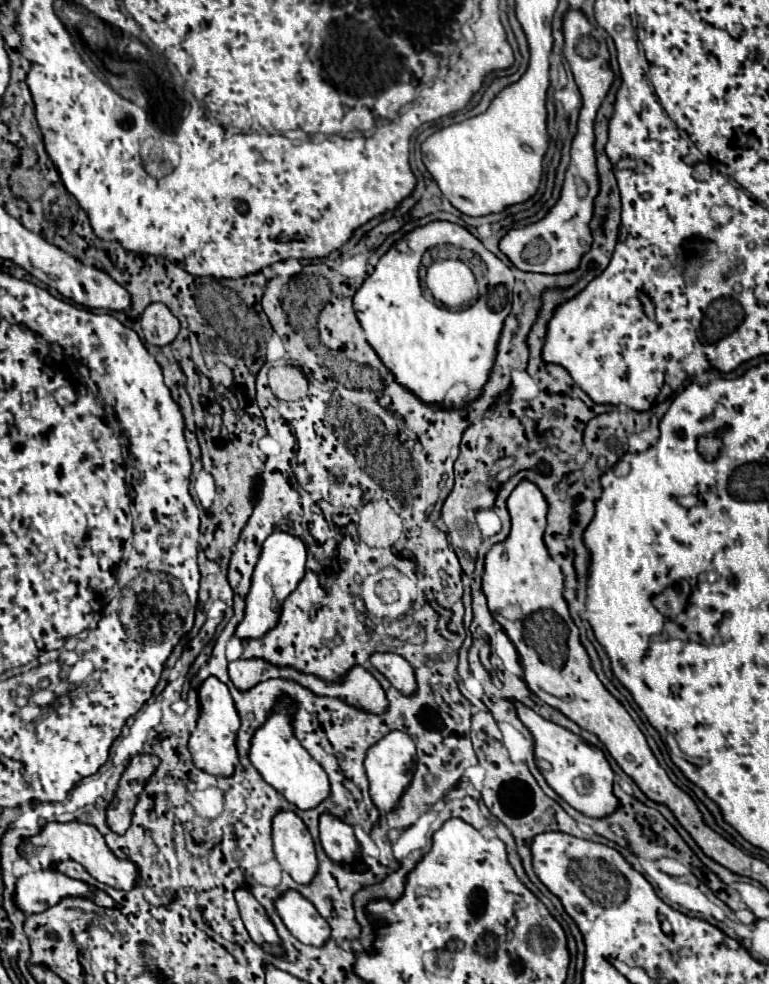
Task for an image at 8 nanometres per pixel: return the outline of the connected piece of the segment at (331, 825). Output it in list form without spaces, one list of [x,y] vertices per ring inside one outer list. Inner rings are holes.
[[[329,812],[319,818],[319,838],[323,850],[335,862],[353,862],[359,856],[359,844],[353,828]]]

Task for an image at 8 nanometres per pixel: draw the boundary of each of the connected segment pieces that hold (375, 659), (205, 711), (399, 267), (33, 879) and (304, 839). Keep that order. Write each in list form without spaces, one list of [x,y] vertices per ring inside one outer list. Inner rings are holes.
[[[375,652],[371,656],[371,664],[403,694],[413,694],[417,688],[415,674],[411,664],[393,652]]]
[[[209,676],[199,690],[199,704],[201,704],[201,714],[197,720],[197,728],[189,738],[189,752],[195,760],[195,766],[207,774],[231,776],[239,762],[237,748],[235,748],[235,736],[239,730],[239,714],[229,694],[229,688],[215,676]]]
[[[435,220],[411,230],[379,258],[373,274],[355,292],[353,306],[365,330],[367,342],[373,346],[383,364],[395,374],[397,382],[425,402],[443,402],[447,390],[457,382],[467,384],[469,396],[477,396],[481,392],[493,368],[503,320],[511,310],[511,292],[513,274],[509,266],[497,260],[495,254],[491,254],[467,228],[453,222]],[[439,244],[470,250],[481,258],[487,268],[485,276],[489,278],[489,292],[473,306],[459,312],[459,332],[447,332],[447,308],[427,302],[417,282],[417,268],[423,252]]]
[[[51,868],[19,876],[13,900],[21,912],[35,914],[55,906],[65,896],[91,896],[99,906],[117,906],[105,892],[87,886],[85,882],[67,878]]]
[[[279,810],[275,814],[275,818],[273,818],[273,846],[275,846],[275,858],[279,860],[281,868],[285,872],[289,872],[297,884],[309,884],[317,872],[317,856],[315,856],[313,838],[307,832],[307,826],[303,824],[303,820],[295,812]]]

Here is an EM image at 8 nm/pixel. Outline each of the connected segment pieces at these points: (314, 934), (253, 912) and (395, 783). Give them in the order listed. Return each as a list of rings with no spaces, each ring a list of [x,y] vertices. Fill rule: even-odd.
[[[285,890],[277,900],[275,900],[277,914],[281,916],[283,924],[287,930],[305,944],[311,946],[321,946],[329,940],[331,928],[329,924],[319,916],[315,906],[301,896],[295,890]]]
[[[237,888],[235,890],[235,902],[239,906],[239,914],[241,920],[251,936],[251,940],[255,944],[273,944],[275,954],[283,954],[281,946],[279,946],[279,936],[275,932],[275,926],[271,924],[271,920],[267,918],[263,906],[255,900],[255,896],[247,890],[247,888]]]
[[[389,732],[387,736],[383,736],[379,742],[375,742],[365,756],[365,772],[369,778],[369,790],[371,790],[371,798],[375,802],[375,806],[379,808],[381,814],[393,810],[393,806],[397,804],[399,796],[403,794],[403,790],[409,786],[411,776],[413,776],[413,768],[415,768],[415,744],[409,738],[407,732]]]

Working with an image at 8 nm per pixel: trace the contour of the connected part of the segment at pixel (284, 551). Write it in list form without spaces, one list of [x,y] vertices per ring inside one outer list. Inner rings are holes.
[[[273,532],[261,548],[257,566],[251,576],[251,590],[245,598],[245,616],[235,628],[235,638],[261,638],[277,624],[281,604],[297,588],[297,582],[305,574],[305,544],[287,532]]]

